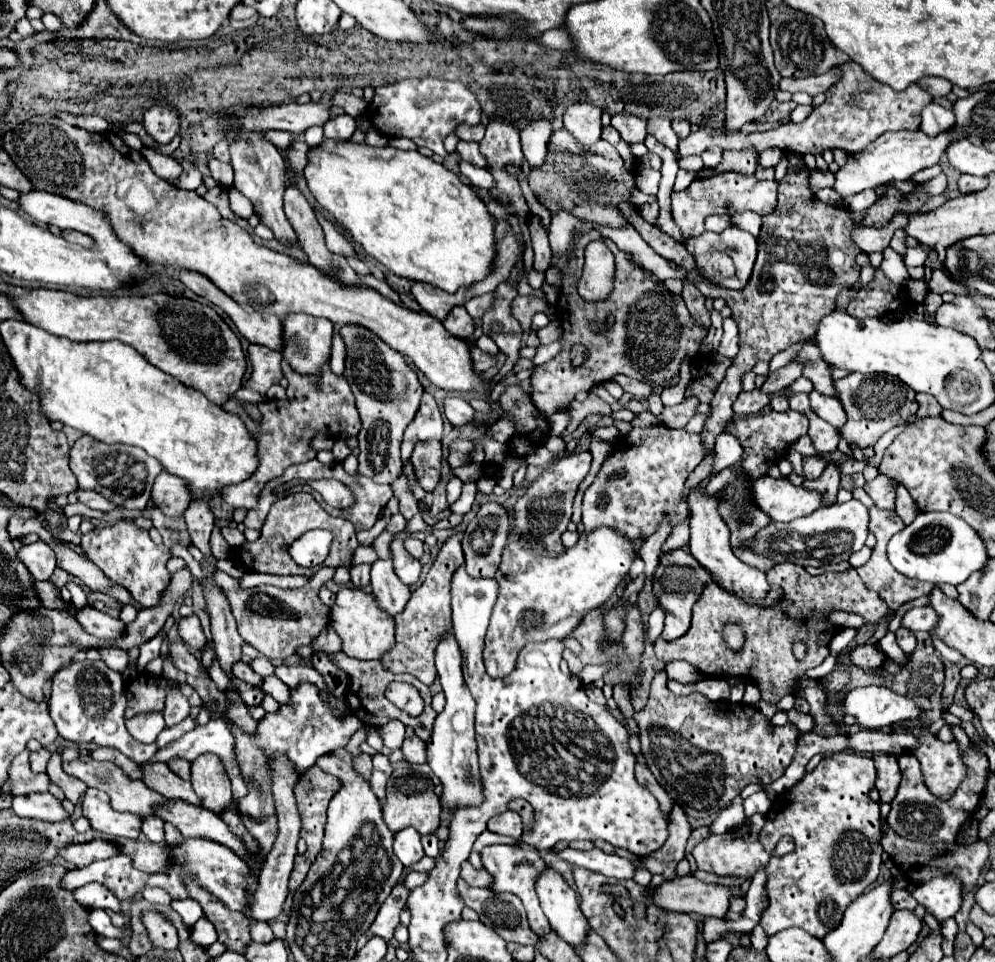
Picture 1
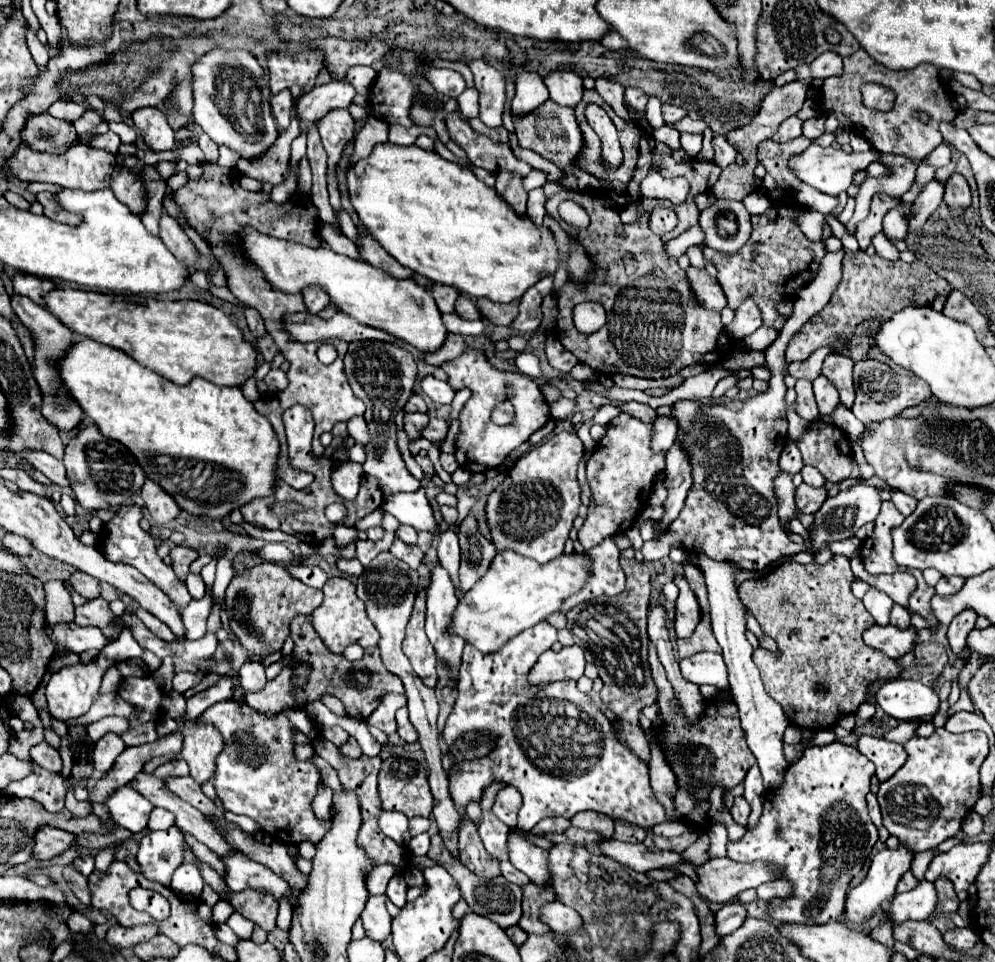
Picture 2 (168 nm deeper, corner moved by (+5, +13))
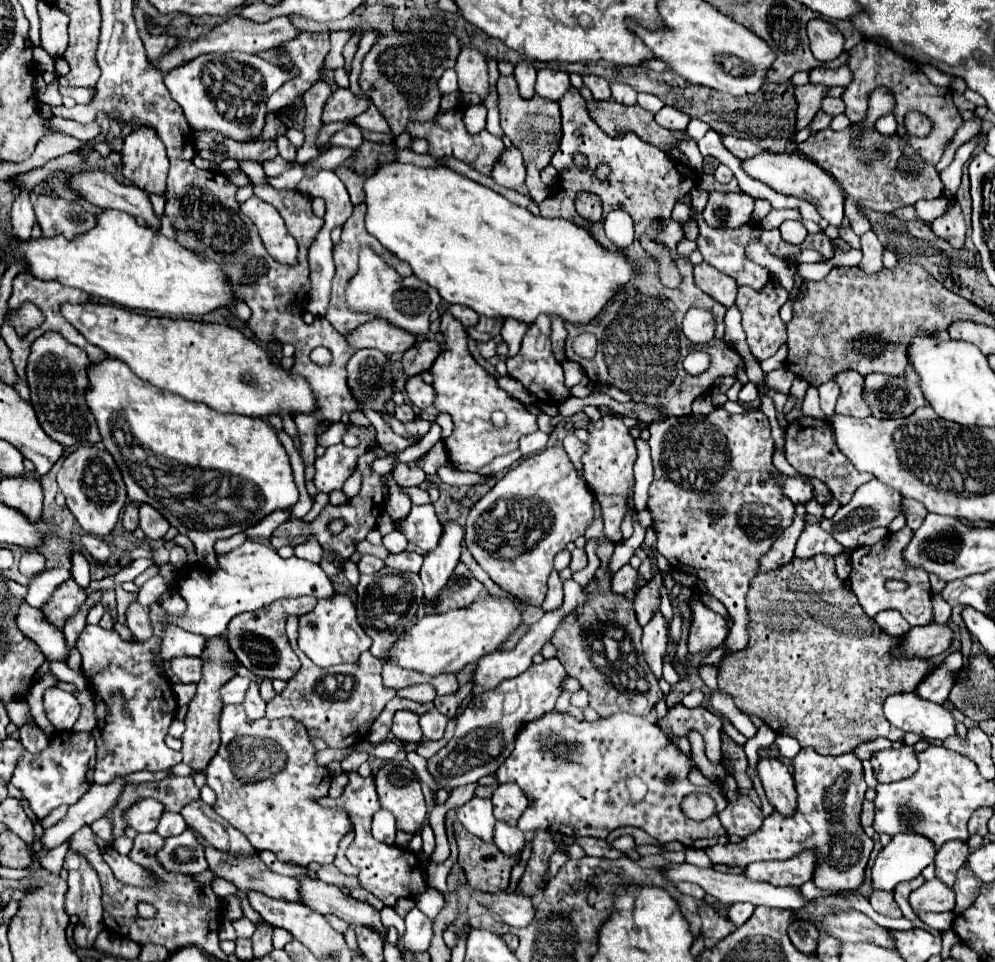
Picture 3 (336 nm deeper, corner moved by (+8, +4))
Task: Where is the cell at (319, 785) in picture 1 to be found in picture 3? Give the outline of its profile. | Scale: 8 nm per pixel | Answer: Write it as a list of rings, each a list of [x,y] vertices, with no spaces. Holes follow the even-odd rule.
[[[354,751],[352,755],[348,755],[344,761],[342,761],[342,767],[352,767],[352,771],[358,771],[358,767],[368,761],[368,753],[362,753],[362,751]]]

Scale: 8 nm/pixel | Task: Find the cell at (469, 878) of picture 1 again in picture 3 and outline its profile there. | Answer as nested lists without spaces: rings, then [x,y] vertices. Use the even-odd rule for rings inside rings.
[[[454,821],[454,837],[458,843],[458,863],[466,873],[470,889],[502,891],[508,887],[510,871],[520,863],[520,855],[510,857],[496,849],[496,845],[484,845],[484,841],[468,833],[460,821]]]

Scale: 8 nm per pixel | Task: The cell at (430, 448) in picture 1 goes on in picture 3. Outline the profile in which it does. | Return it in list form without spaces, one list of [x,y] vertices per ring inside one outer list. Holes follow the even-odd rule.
[[[410,403],[396,405],[396,407],[394,407],[394,415],[396,415],[396,419],[398,419],[398,421],[414,421],[414,419],[416,419],[416,415],[414,415],[414,411],[412,411]]]

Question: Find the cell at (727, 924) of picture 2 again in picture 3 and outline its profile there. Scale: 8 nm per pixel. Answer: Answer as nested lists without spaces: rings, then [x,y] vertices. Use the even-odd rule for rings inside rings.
[[[738,903],[738,905],[732,905],[728,909],[728,919],[740,927],[740,925],[744,925],[750,919],[752,911],[754,911],[754,905],[750,905],[750,903]]]

